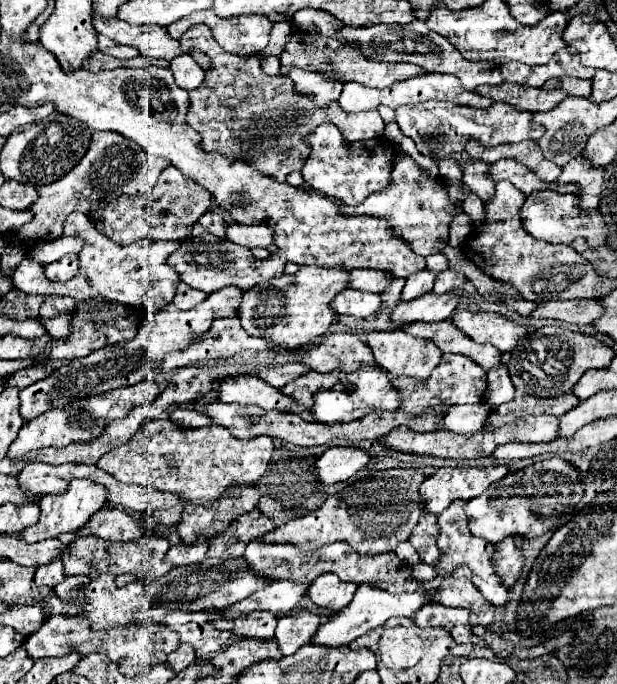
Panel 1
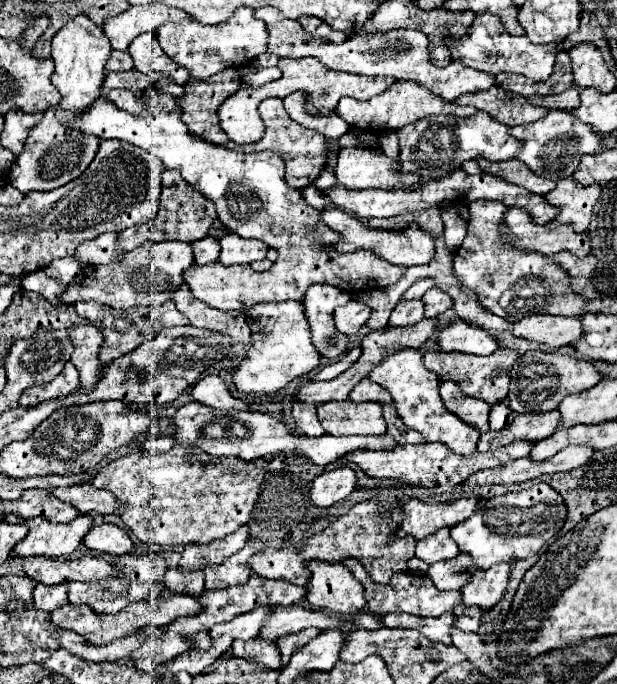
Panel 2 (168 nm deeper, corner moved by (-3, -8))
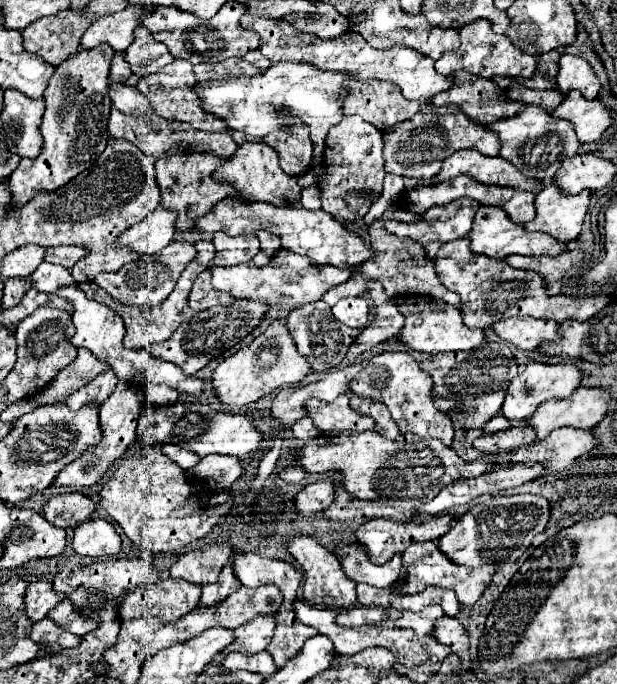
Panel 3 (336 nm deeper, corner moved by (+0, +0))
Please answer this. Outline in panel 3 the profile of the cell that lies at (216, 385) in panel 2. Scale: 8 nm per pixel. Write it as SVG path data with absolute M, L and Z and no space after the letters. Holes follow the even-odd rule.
M61 286L57 292L57 296L61 296L63 300L69 300L75 308L73 312L73 324L75 324L75 334L71 338L73 346L81 346L91 350L101 362L107 362L111 366L111 370L117 374L119 380L133 384L135 388L141 386L141 382L157 382L157 384L167 384L177 388L181 394L189 394L189 396L199 396L205 390L205 380L197 378L197 376L185 376L179 368L175 370L175 364L153 358L149 354L149 350L125 350L121 340L125 336L125 326L119 314L115 314L111 308L107 308L105 304L99 304L95 300L89 300L77 286Z

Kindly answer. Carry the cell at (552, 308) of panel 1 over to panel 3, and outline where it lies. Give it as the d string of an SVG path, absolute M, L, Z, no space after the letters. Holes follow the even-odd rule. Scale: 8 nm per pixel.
M505 318L493 324L495 334L501 340L509 340L521 350L537 350L541 342L553 342L559 336L559 324L541 318Z

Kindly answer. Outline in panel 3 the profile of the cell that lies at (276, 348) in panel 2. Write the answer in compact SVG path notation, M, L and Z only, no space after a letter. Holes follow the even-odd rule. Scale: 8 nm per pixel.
M275 318L269 322L269 326L265 328L265 332L261 336L257 336L249 346L243 346L235 354L227 356L215 368L213 388L225 404L241 408L281 386L301 382L309 372L311 372L309 362L305 360L305 356L301 356L297 352L297 346L293 344L289 330L285 328L285 320Z

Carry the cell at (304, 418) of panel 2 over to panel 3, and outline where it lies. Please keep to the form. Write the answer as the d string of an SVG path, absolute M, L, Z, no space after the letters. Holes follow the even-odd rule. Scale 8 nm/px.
M309 416L301 418L301 420L297 422L297 426L293 426L291 430L293 430L293 436L299 438L299 440L303 440L303 442L321 436L321 432L317 432L317 428L313 428L313 420L309 420Z

